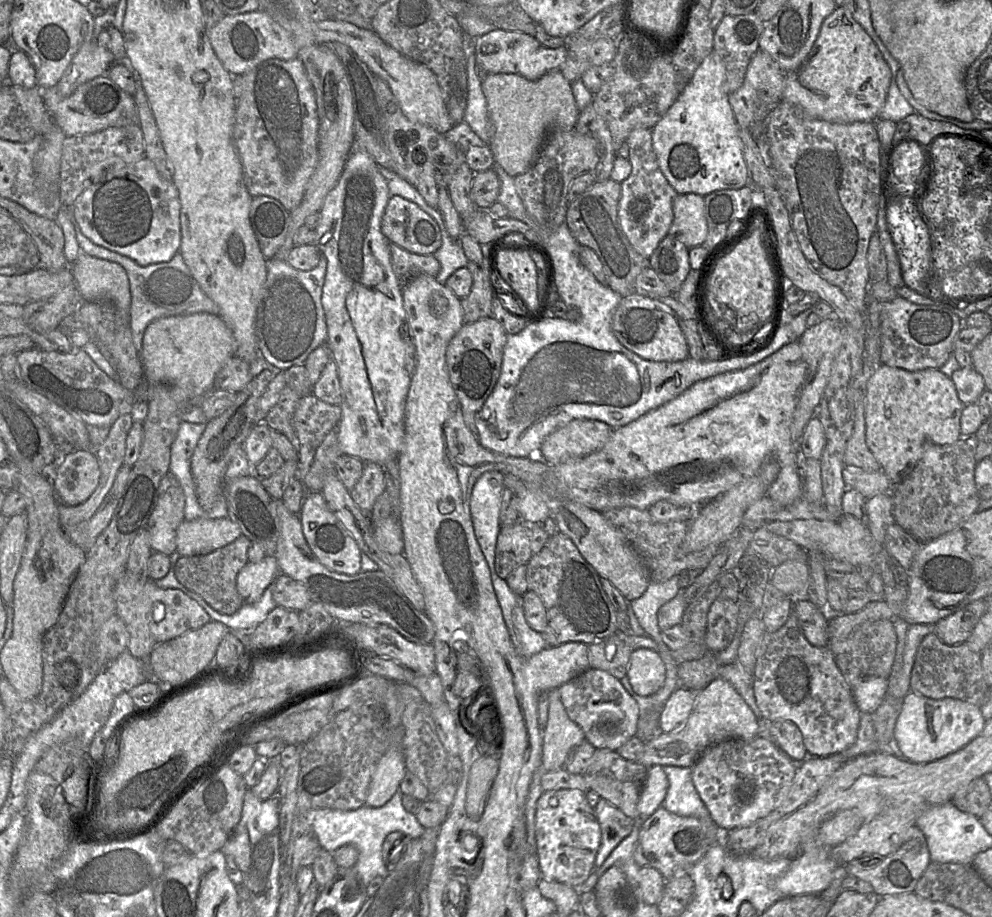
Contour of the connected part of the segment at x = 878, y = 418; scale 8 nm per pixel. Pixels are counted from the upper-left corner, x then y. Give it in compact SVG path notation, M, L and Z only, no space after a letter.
M885 364L878 365L865 378L864 405L866 443L892 485L899 483L915 468L922 457L925 441L949 445L961 438L960 419L965 405L959 399L951 377L939 369L908 371Z

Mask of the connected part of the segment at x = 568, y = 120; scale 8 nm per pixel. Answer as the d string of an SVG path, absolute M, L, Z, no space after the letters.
M560 70L546 73L537 80L528 80L518 74L486 74L482 91L494 135L486 144L493 153L495 164L509 176L527 172L535 163L551 128L574 130L580 114L571 83Z

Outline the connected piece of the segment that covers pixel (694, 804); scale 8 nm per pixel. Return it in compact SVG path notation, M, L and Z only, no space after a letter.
M673 765L662 767L668 780L662 807L679 816L695 817L702 823L714 823L692 782L691 768Z

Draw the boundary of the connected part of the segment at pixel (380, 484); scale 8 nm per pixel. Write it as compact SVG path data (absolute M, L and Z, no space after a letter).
M364 462L361 478L350 491L355 503L363 512L370 515L377 498L385 491L383 466L373 462Z

